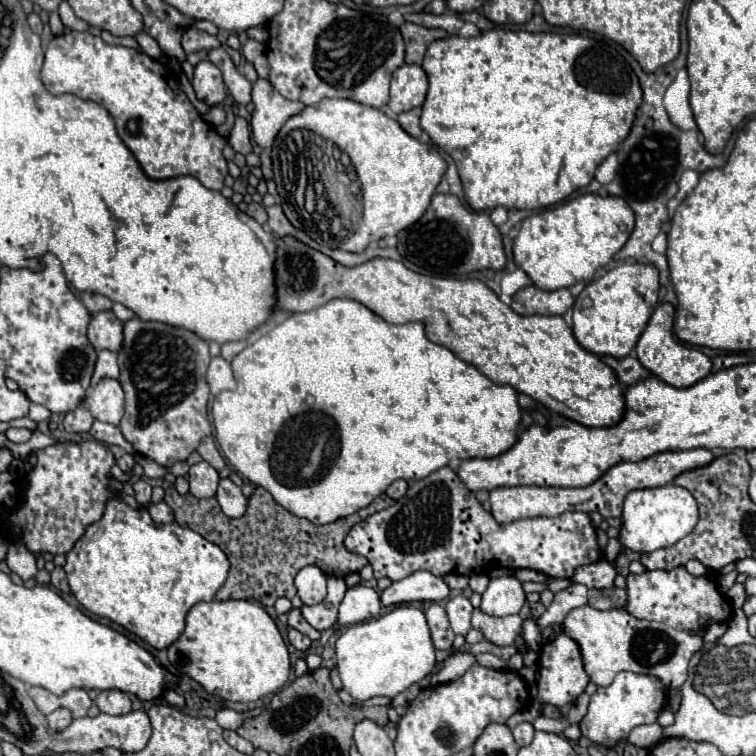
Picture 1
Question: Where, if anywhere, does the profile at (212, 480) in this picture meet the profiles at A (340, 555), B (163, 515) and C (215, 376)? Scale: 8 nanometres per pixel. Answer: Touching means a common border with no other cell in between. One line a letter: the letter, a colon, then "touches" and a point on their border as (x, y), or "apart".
A: touches (201, 497)
B: apart
C: apart

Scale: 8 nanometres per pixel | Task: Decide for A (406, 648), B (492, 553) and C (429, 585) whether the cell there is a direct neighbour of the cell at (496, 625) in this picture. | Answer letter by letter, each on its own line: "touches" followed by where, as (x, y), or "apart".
A: apart
B: apart
C: apart

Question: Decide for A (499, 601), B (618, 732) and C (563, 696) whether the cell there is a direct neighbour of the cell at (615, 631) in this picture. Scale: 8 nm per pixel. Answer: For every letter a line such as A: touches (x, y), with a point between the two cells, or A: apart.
A: apart
B: touches (636, 673)
C: touches (580, 653)

